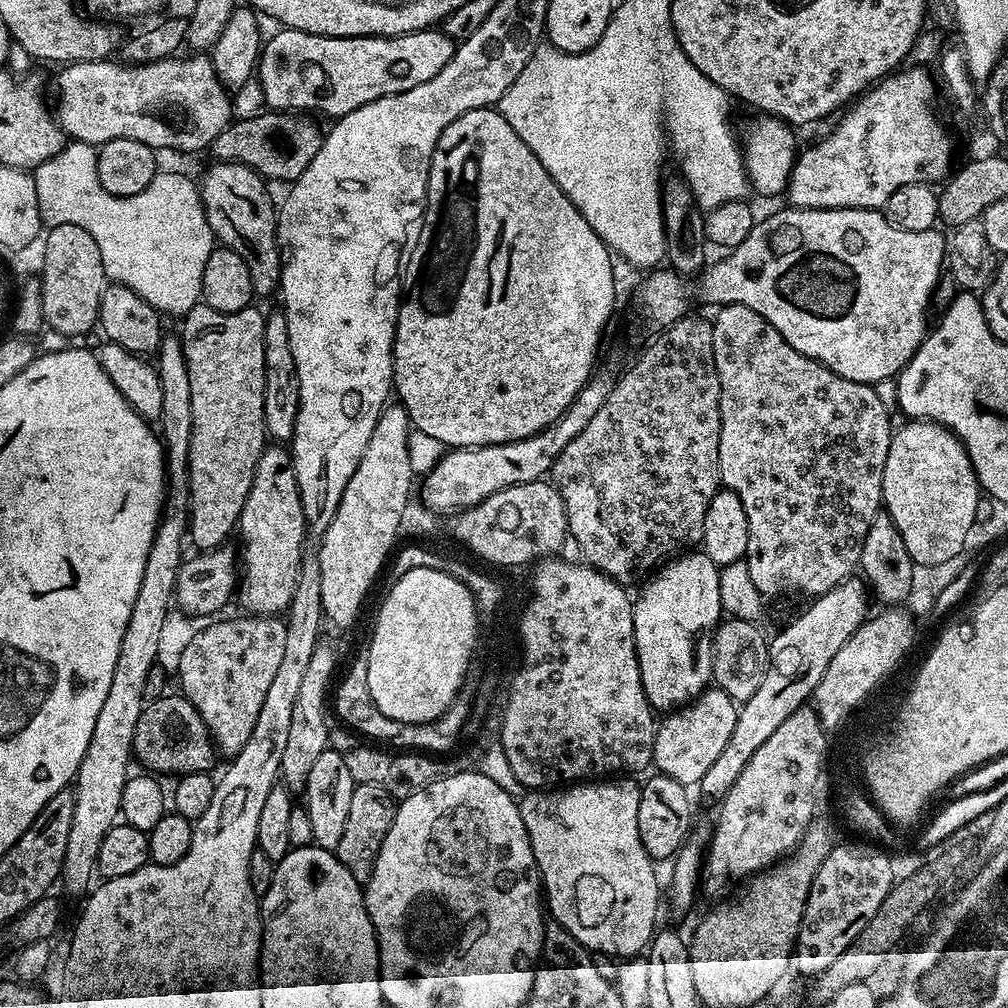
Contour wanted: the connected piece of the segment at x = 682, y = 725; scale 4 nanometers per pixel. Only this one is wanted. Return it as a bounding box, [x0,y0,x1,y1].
[652,686,737,786]

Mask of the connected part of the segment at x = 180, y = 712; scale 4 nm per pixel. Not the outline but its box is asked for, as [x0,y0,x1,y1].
[132,694,218,774]

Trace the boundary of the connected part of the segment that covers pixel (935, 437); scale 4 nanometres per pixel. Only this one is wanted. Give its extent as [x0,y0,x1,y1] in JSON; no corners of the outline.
[882,419,982,566]

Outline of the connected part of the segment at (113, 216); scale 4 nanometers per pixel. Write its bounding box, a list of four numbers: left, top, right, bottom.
[34,140,214,318]

